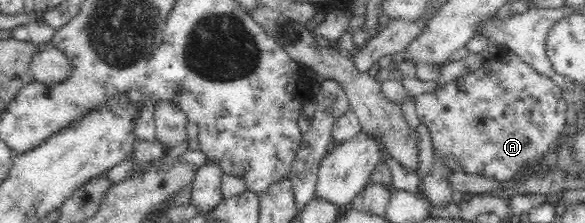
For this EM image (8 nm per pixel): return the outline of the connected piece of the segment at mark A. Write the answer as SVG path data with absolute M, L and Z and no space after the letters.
M500 50L497 60L483 61L475 72L468 72L437 89L422 91L413 97L419 124L430 133L433 157L439 157L449 171L466 172L498 182L517 176L518 172L544 157L552 149L566 124L564 92L545 75L536 73L514 52Z

